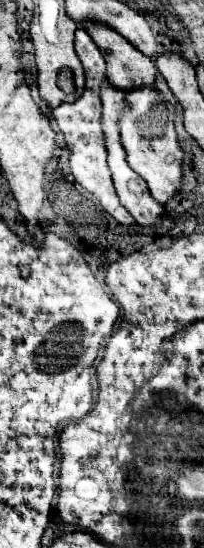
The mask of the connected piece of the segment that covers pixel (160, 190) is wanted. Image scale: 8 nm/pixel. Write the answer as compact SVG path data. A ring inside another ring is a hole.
M136 88L128 96L130 112L120 120L122 144L128 154L128 164L134 172L138 172L146 182L156 202L170 202L182 186L182 160L184 150L178 144L178 134L174 130L174 106L164 100L160 90L156 88Z

